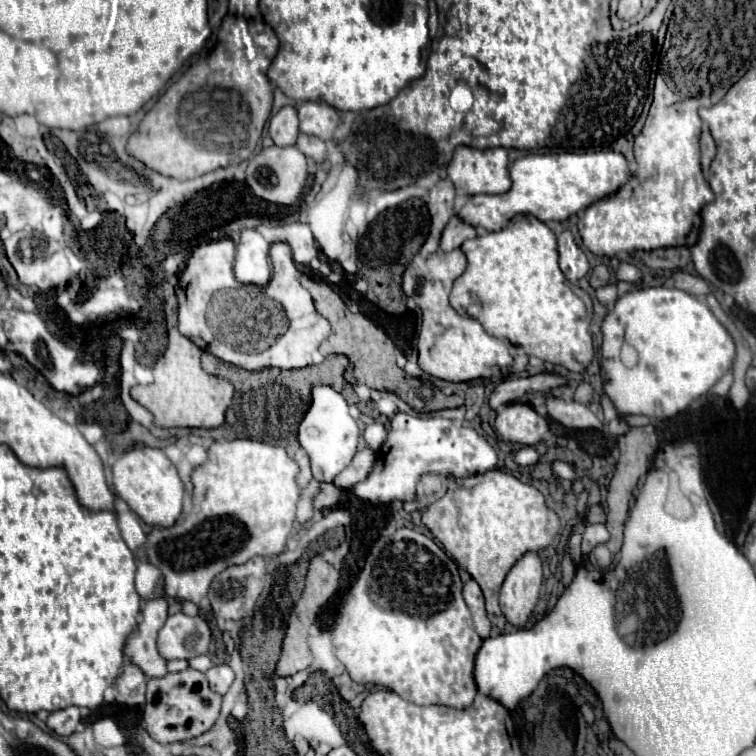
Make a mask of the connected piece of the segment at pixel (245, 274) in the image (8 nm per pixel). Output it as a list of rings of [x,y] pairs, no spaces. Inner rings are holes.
[[[244,229],[240,243],[236,245],[236,263],[234,263],[234,275],[240,283],[252,283],[258,287],[268,285],[270,281],[270,245],[266,239],[254,231]]]

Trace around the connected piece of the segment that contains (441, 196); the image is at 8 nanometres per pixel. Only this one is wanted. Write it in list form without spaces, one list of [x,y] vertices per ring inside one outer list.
[[[448,179],[438,181],[438,183],[430,189],[428,209],[430,209],[430,215],[432,215],[432,225],[430,225],[428,239],[424,241],[424,245],[422,245],[420,251],[418,251],[422,257],[438,251],[440,235],[442,235],[448,219],[454,215],[454,195],[456,195],[454,185],[452,185],[452,181],[448,181]]]

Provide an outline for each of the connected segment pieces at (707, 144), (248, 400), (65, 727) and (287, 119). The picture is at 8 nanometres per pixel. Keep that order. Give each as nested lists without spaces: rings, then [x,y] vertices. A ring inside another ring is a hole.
[[[704,127],[700,133],[700,155],[702,155],[702,169],[708,169],[710,161],[716,155],[716,145],[714,145],[714,139],[712,139],[708,127]]]
[[[202,353],[202,369],[206,373],[212,373],[216,377],[232,381],[232,385],[236,387],[236,399],[232,403],[232,411],[236,415],[238,431],[244,429],[244,435],[254,441],[282,445],[290,455],[294,455],[300,449],[298,425],[310,407],[312,387],[314,385],[330,385],[336,391],[342,391],[346,367],[348,367],[348,359],[344,355],[328,355],[322,365],[304,367],[304,369],[246,371],[242,367],[224,363],[218,357],[212,357],[210,353]]]
[[[66,707],[60,711],[52,711],[46,719],[46,725],[56,735],[72,735],[80,723],[80,709],[78,707]]]
[[[282,107],[268,125],[270,137],[274,139],[276,145],[294,145],[296,137],[298,137],[298,113],[294,107]]]

